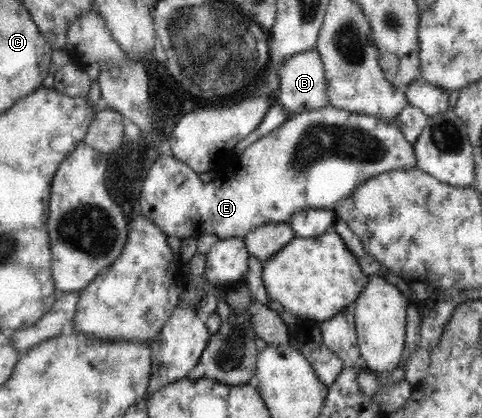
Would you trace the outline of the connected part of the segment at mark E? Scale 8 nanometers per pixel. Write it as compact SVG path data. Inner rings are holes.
M331 104L328 106L317 108L311 111L299 112L298 114L289 114L289 117L285 122L273 129L270 133L261 137L258 141L255 141L252 145L249 145L239 157L239 164L236 168L231 170L220 170L219 173L213 178L211 182L204 183L200 178L199 174L195 173L186 163L175 159L174 157L167 157L166 155L158 156L158 158L152 163L149 168L147 177L144 179L142 185L141 197L139 197L139 206L141 206L141 213L145 218L149 218L151 222L155 223L157 227L161 228L168 236L175 235L181 239L187 237L196 237L203 235L204 233L215 234L220 239L225 238L239 238L245 239L251 229L261 227L265 224L271 223L281 223L289 221L290 217L298 211L305 208L305 187L307 187L307 167L313 167L317 161L323 161L323 159L347 159L347 161L355 161L359 163L361 167L361 173L365 177L374 177L385 171L393 171L395 169L411 169L416 167L416 155L414 152L414 145L406 141L404 133L393 123L387 123L386 121L381 121L378 117L374 115L363 115L362 113L351 113L342 109L337 109Z

